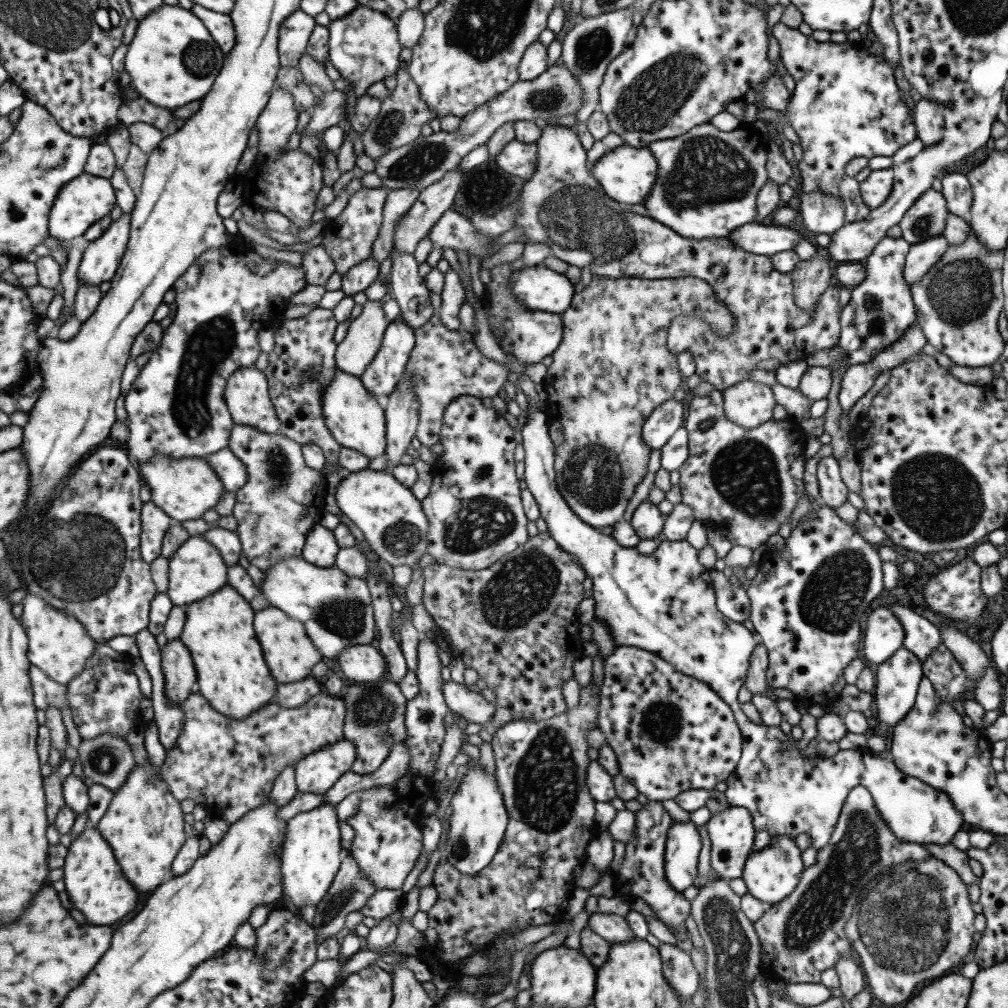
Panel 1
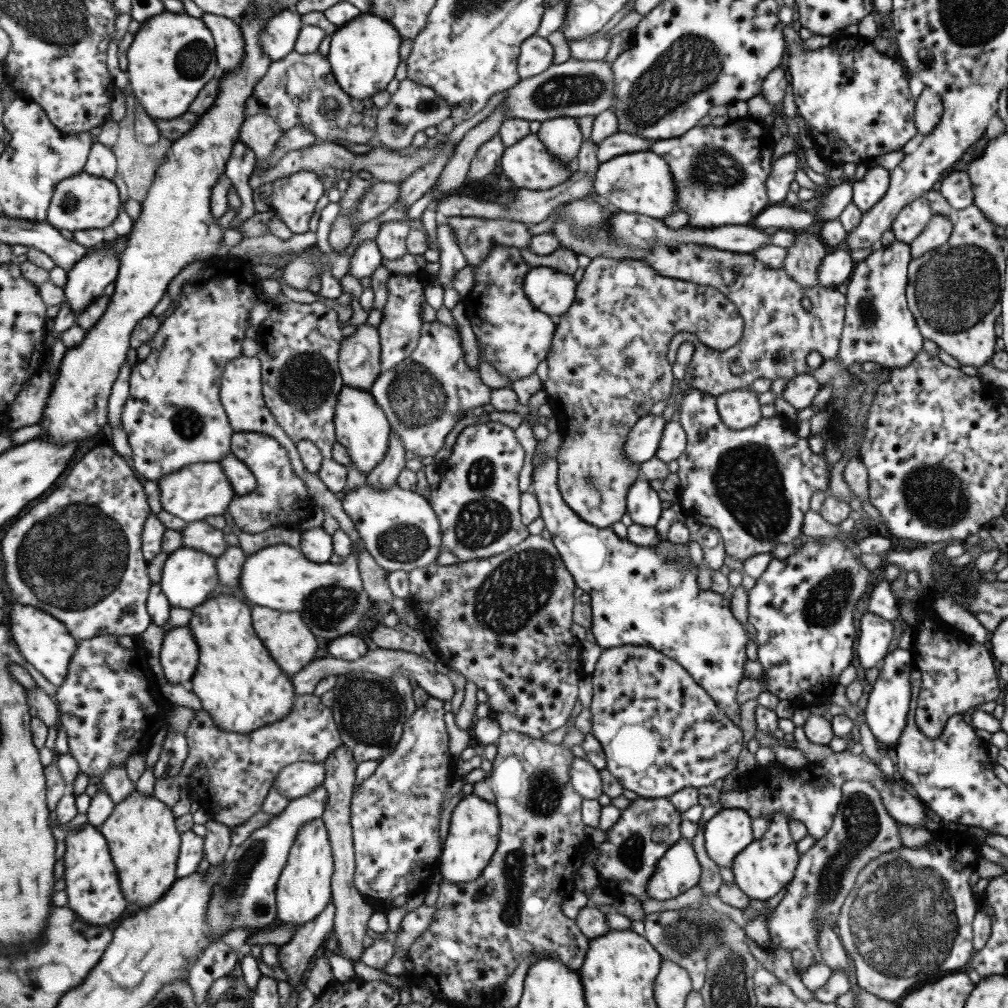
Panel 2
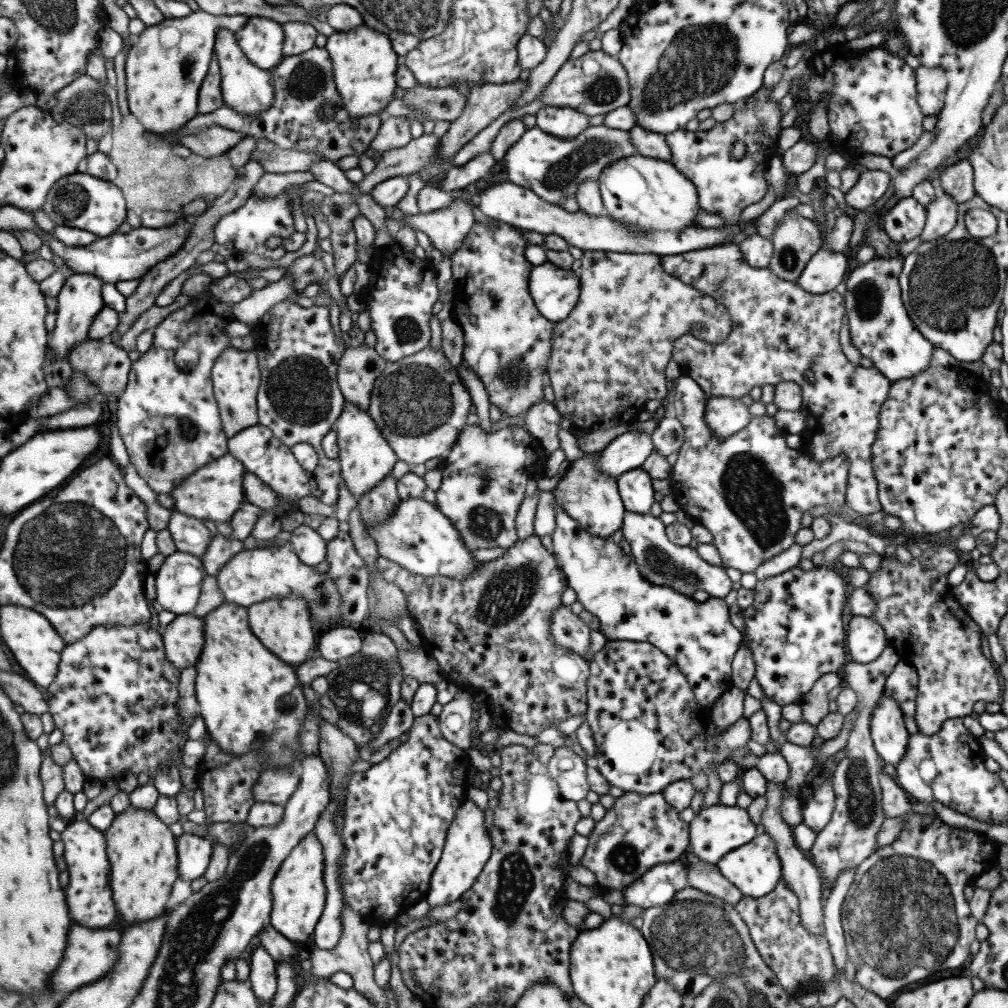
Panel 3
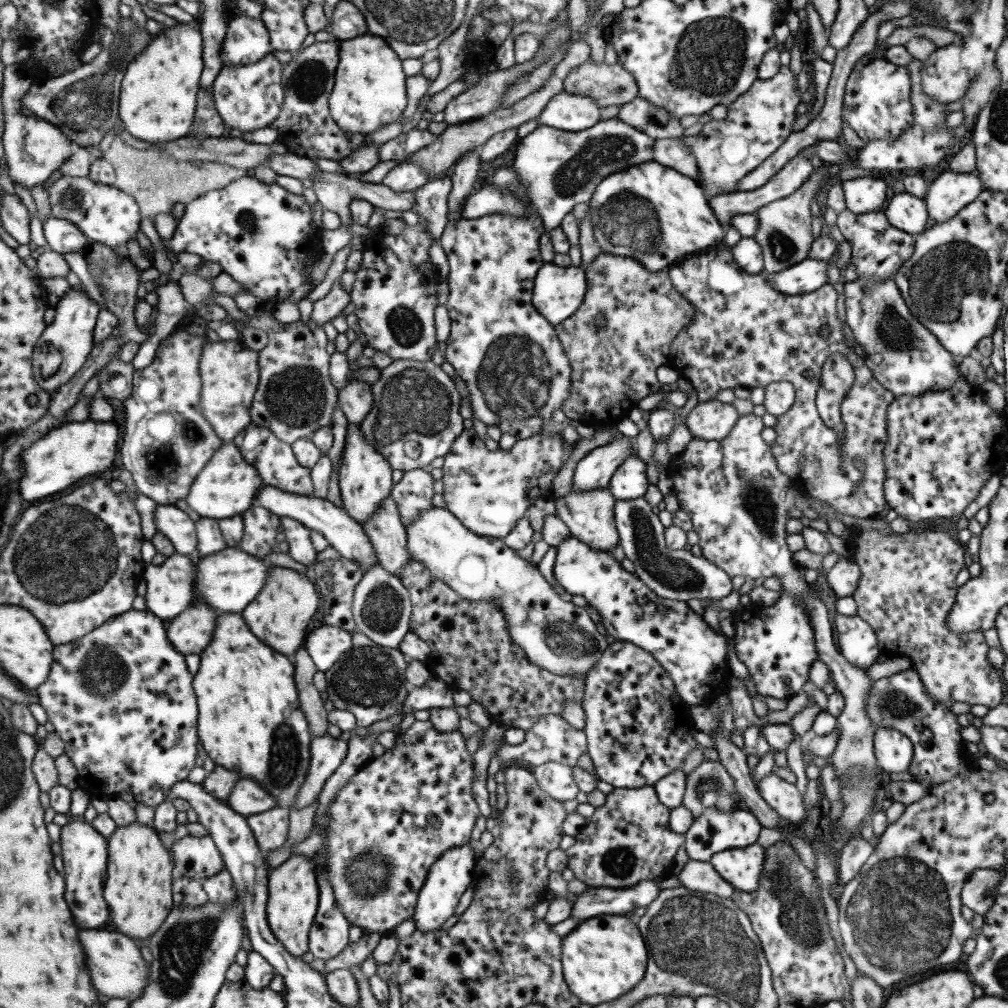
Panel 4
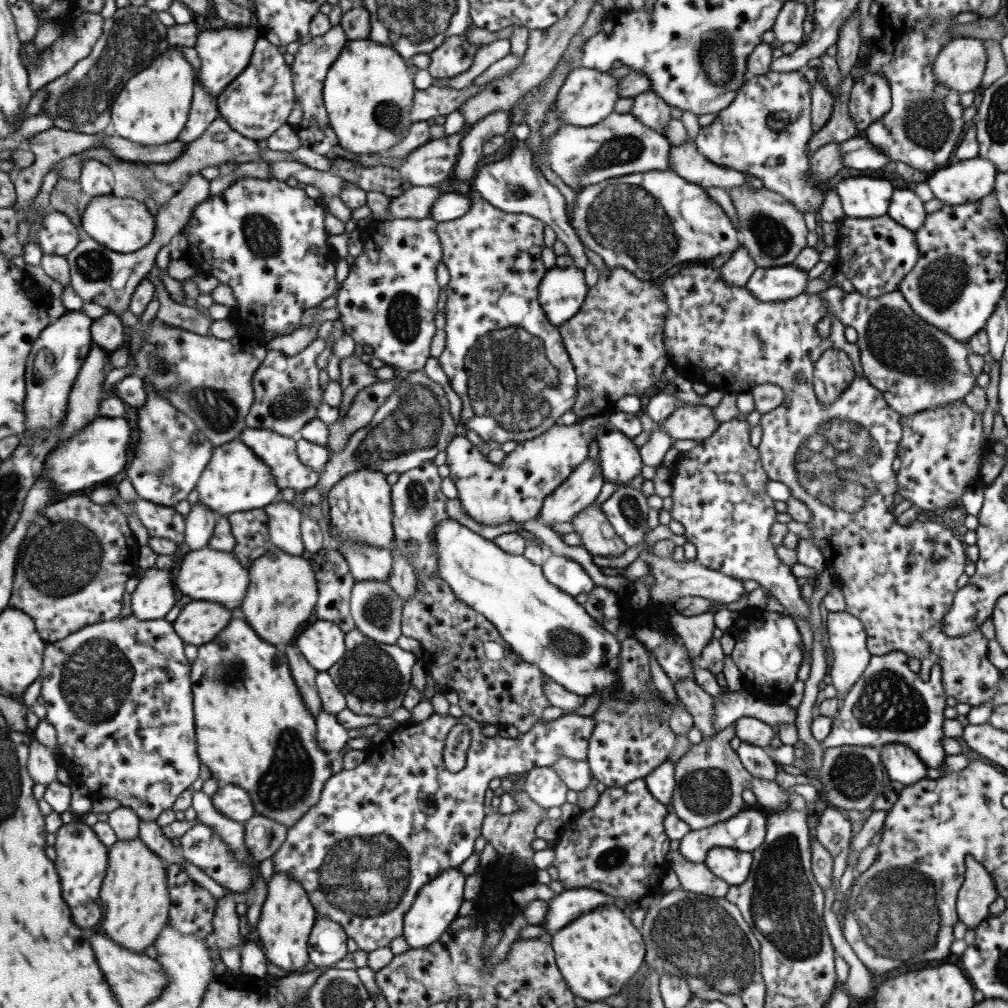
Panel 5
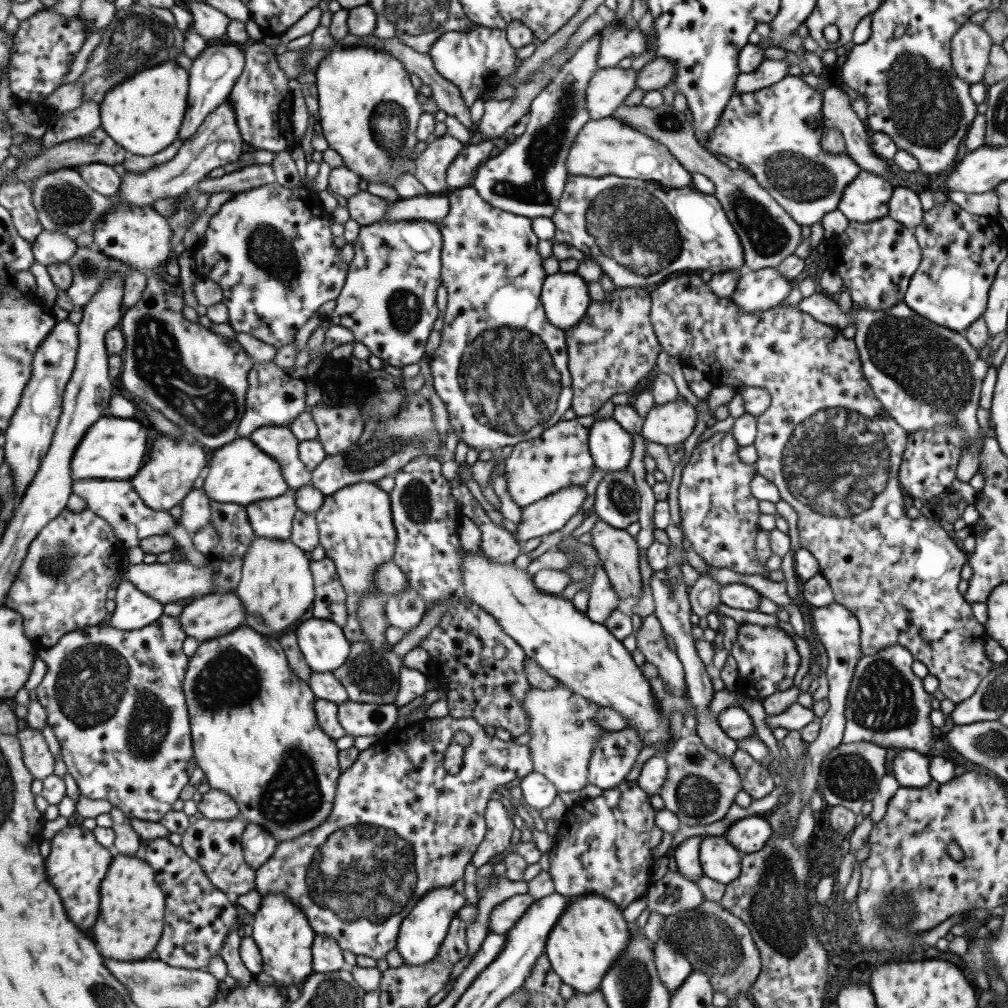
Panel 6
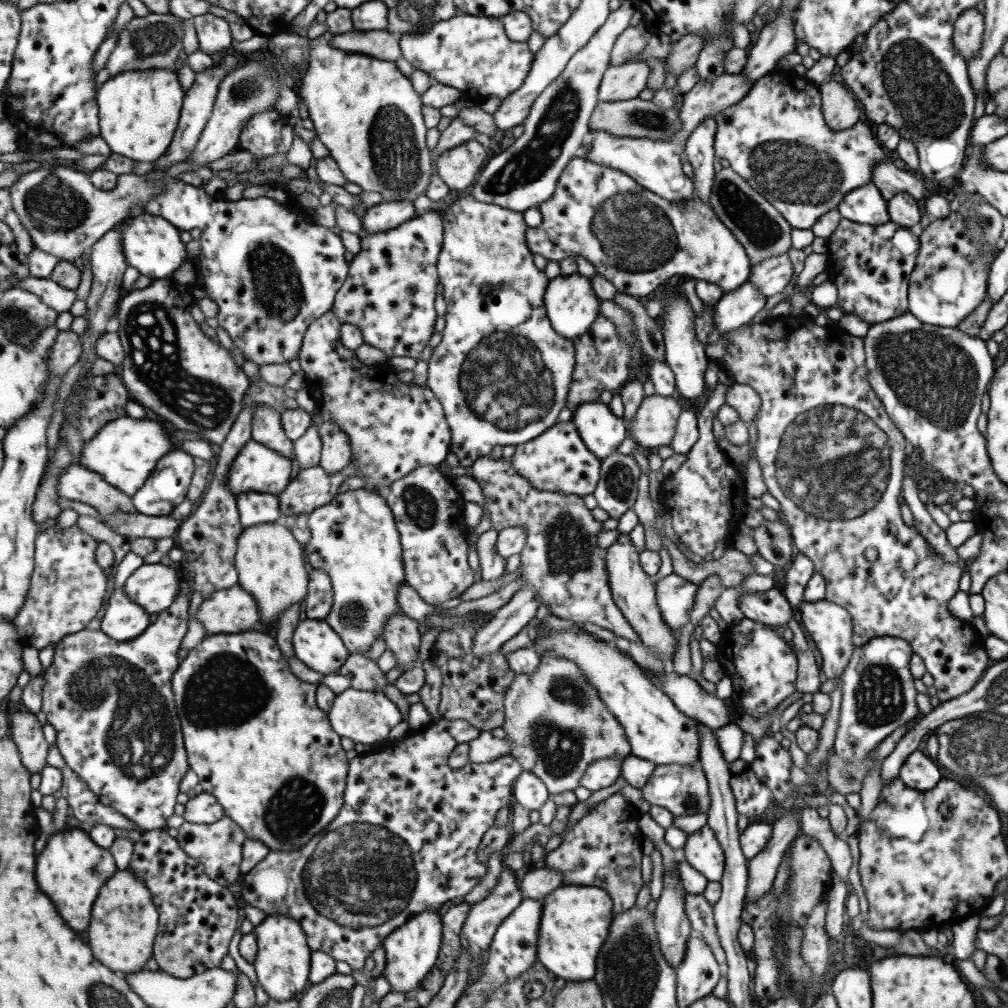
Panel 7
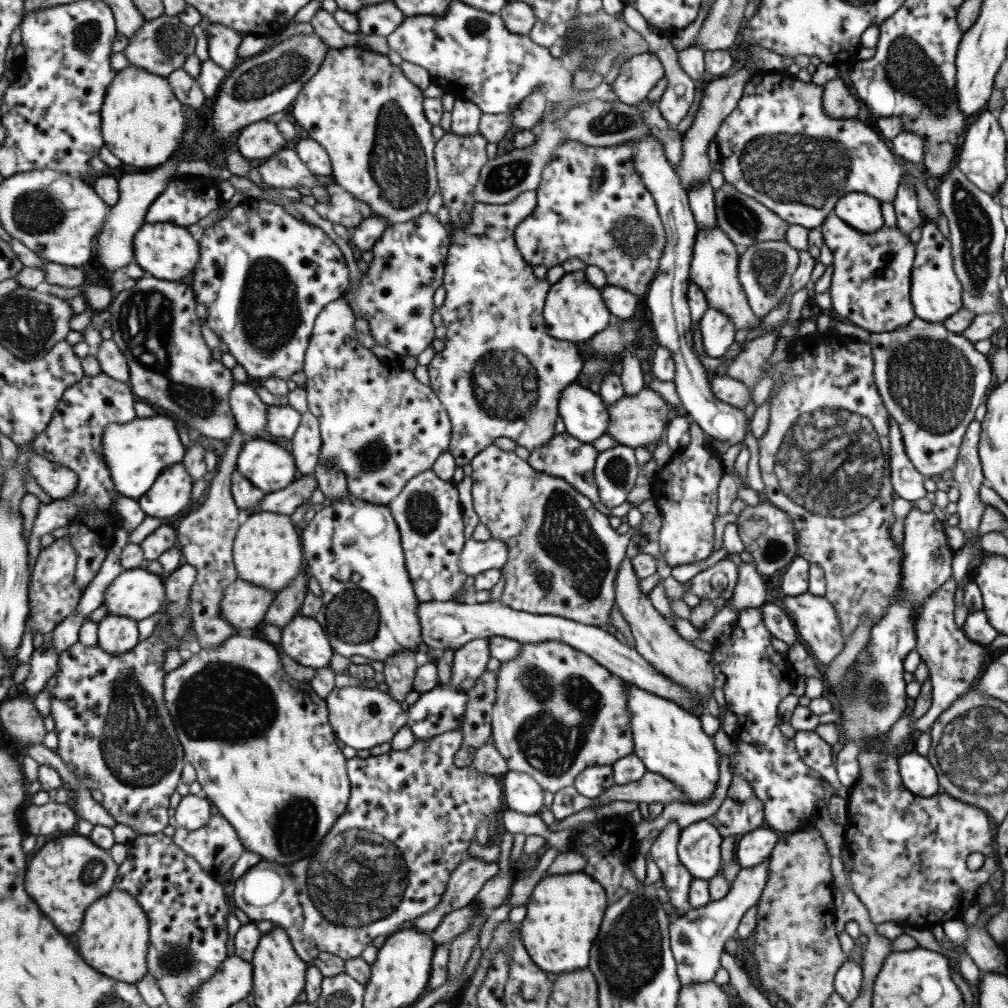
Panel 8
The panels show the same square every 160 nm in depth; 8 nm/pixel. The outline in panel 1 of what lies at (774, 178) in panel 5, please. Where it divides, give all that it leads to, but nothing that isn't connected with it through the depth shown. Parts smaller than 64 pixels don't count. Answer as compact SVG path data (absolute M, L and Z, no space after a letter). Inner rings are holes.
M709 123L700 124L675 138L650 142L646 147L657 162L653 186L642 205L649 218L668 226L674 233L688 239L726 237L735 227L751 223L756 215L756 194L765 184L767 147L770 139L761 136L751 125L737 126L731 132L717 130Z

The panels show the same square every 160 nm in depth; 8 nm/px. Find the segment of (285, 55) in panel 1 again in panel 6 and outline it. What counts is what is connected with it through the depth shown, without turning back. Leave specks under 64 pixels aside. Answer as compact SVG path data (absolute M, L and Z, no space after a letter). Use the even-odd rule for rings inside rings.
M231 42L208 43L207 49L194 60L191 68L189 108L183 128L180 130L180 140L189 140L204 124L213 110L218 109L230 96L236 81L244 69L244 46Z

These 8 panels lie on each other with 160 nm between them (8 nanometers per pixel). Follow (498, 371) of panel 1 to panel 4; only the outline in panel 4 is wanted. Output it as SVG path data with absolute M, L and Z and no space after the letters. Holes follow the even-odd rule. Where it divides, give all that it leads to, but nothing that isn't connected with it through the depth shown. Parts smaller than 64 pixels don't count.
M394 360L379 369L379 379L370 385L373 402L368 415L358 424L360 435L380 454L383 454L392 470L413 470L426 468L433 458L443 456L453 439L464 429L458 413L460 397L452 379L430 360Z

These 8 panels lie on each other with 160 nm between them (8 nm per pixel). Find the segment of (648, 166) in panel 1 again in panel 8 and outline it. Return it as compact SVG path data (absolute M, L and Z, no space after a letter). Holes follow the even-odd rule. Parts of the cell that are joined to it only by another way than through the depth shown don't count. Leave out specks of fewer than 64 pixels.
M649 134L610 147L590 147L579 141L568 140L554 148L551 160L541 170L541 179L534 191L535 208L514 226L512 232L517 250L529 266L549 268L567 258L579 258L589 266L598 266L606 276L607 285L624 288L638 297L646 292L664 247L664 231L653 197L637 176L631 162L636 144L646 135ZM593 182L598 184L597 192L591 190ZM716 225L711 228L697 228L688 268L688 280L702 290L707 307L728 316L735 332L739 332L744 326L755 329L759 324L759 318L749 309L744 290L737 280L738 250Z

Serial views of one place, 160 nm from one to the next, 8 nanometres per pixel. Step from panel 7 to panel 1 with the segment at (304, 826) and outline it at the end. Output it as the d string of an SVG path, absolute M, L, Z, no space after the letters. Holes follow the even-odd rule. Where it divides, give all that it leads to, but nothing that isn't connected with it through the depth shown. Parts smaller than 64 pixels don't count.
M224 585L207 598L188 605L187 622L180 637L193 656L198 676L197 691L208 698L213 708L221 714L237 720L249 717L262 706L273 702L276 693L275 680L263 660L260 645L251 628L251 618L253 610L245 600L241 600L241 594L235 588Z

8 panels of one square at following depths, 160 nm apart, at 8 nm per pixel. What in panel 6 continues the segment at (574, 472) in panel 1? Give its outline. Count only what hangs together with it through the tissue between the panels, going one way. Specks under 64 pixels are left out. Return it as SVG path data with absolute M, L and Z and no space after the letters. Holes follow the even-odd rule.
M643 286L615 287L611 293L605 292L605 301L601 303L590 301L578 324L564 331L572 390L570 408L577 417L589 416L597 412L597 409L604 402L609 401L613 394L623 394L633 390L639 384L639 380L643 380L653 370L655 357L661 348L652 331L649 318L650 306L650 293L645 291ZM597 520L591 530L590 546L597 552L597 557L601 560L601 565L609 579L609 585L618 598L633 598L639 600L641 596L641 578L638 570L638 548L633 536L629 536L624 530L612 528L605 525L605 522Z

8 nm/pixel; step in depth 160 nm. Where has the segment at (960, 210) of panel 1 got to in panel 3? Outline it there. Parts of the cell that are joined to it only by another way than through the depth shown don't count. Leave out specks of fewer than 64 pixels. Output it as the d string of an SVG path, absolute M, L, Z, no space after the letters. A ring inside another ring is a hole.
M959 160L945 170L939 171L939 177L936 182L937 189L947 193L957 205L974 195L972 168L968 160Z

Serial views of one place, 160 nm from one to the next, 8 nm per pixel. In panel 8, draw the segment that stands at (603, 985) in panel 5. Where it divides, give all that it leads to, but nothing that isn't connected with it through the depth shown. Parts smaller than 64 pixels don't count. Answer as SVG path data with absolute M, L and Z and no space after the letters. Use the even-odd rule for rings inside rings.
M583 872L541 877L524 904L526 913L518 928L531 960L542 971L555 975L587 968L589 949L607 904L605 898L603 887Z

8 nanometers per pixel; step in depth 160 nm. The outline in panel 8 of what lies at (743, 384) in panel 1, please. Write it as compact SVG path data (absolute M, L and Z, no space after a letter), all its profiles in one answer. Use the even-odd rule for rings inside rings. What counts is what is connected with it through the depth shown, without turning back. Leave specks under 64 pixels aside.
M645 386L633 396L624 394L619 400L606 405L608 414L606 434L615 439L619 445L632 449L638 446L646 447L651 442L657 444L663 440L664 430L672 413L667 409L667 403L661 397L662 395Z

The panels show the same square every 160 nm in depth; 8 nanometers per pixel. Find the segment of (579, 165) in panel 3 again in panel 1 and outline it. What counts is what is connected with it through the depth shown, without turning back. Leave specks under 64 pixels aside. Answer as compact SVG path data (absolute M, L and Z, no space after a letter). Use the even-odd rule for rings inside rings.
M512 138L495 155L494 162L504 172L527 181L533 175L537 163L535 144L525 144Z

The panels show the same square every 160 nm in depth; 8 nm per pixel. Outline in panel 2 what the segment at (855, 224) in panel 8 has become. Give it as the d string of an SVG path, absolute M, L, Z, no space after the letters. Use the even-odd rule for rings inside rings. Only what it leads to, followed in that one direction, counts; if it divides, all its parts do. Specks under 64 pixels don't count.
M873 166L867 169L860 180L851 180L853 203L862 213L869 210L884 194L888 187L888 171Z

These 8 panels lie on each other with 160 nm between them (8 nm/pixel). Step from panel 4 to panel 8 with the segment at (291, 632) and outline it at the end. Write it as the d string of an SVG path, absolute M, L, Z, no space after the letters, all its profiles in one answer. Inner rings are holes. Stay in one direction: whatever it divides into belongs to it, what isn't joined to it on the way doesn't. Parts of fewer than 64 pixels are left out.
M273 512L253 513L243 517L236 532L236 541L232 546L232 558L236 564L236 574L240 580L264 587L276 594L283 591L297 578L304 567L299 534L290 516Z

